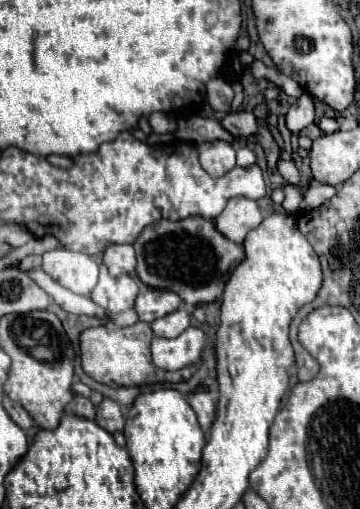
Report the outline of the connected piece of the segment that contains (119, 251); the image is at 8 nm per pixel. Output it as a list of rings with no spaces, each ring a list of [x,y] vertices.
[[[111,244],[103,252],[103,264],[111,276],[123,276],[135,272],[135,250],[129,244]]]

